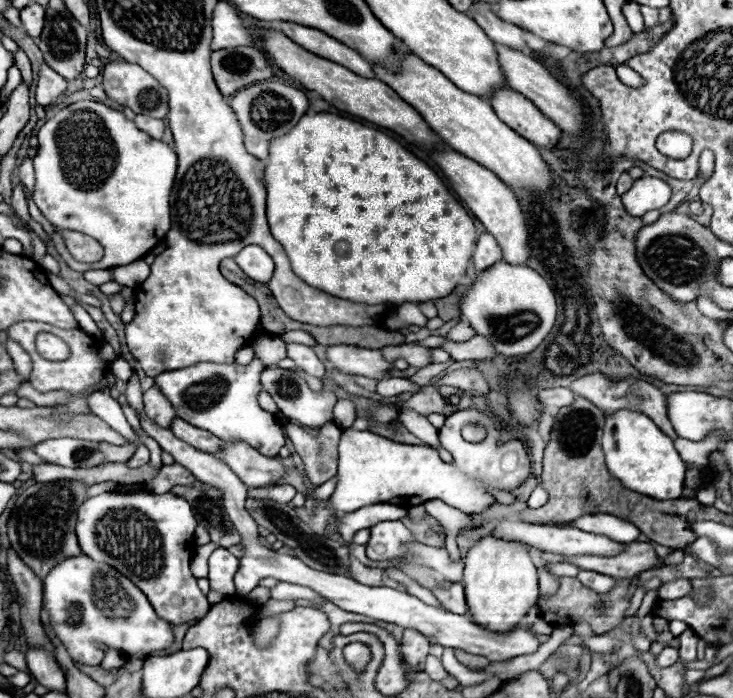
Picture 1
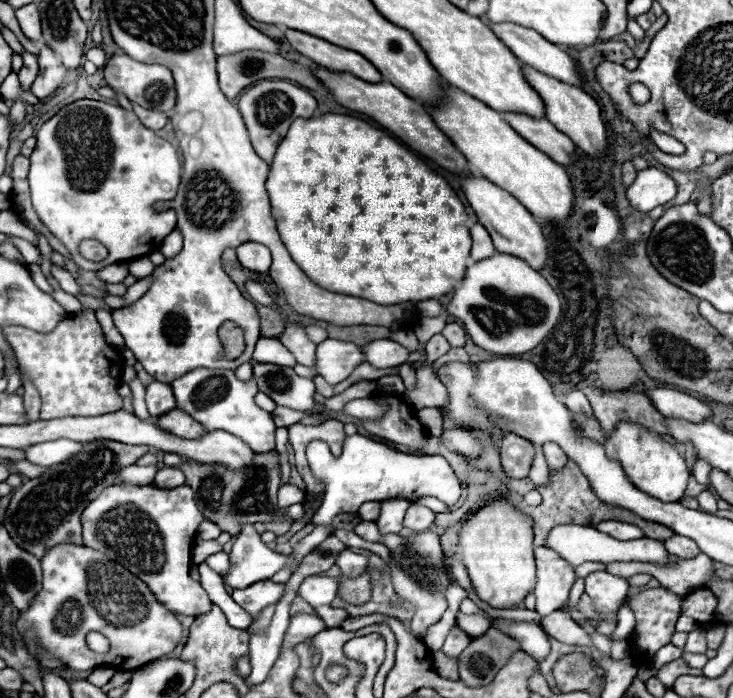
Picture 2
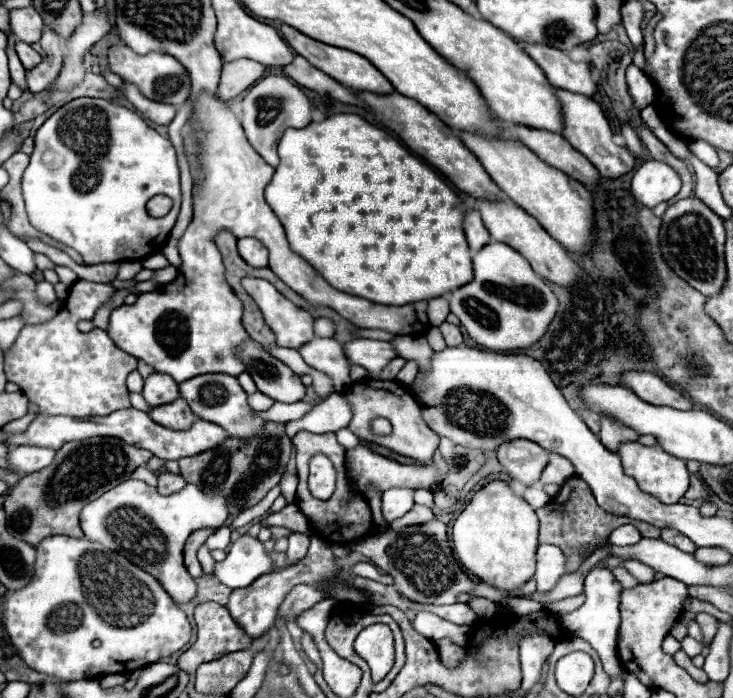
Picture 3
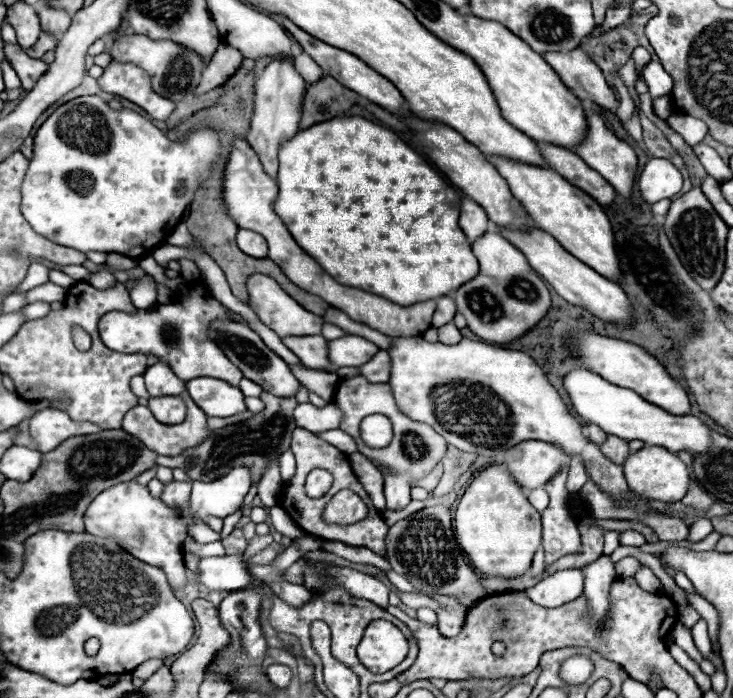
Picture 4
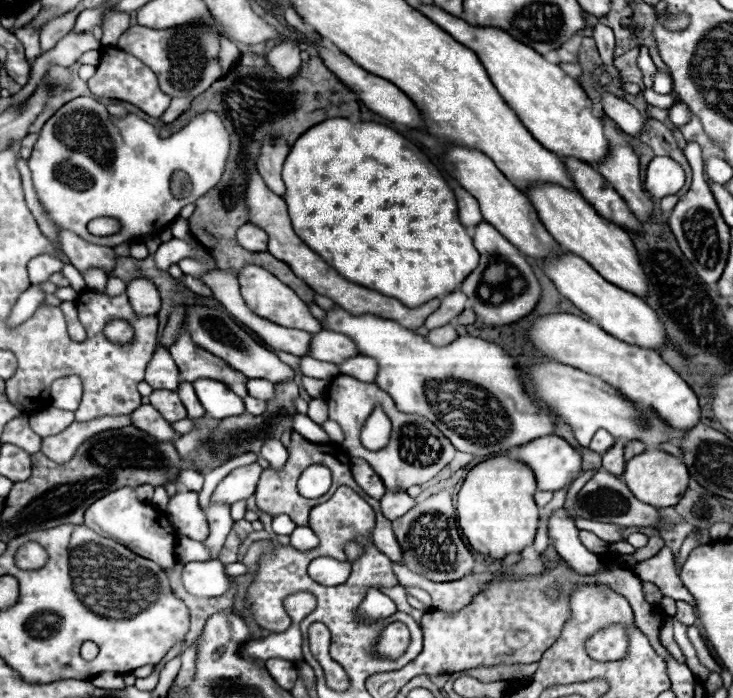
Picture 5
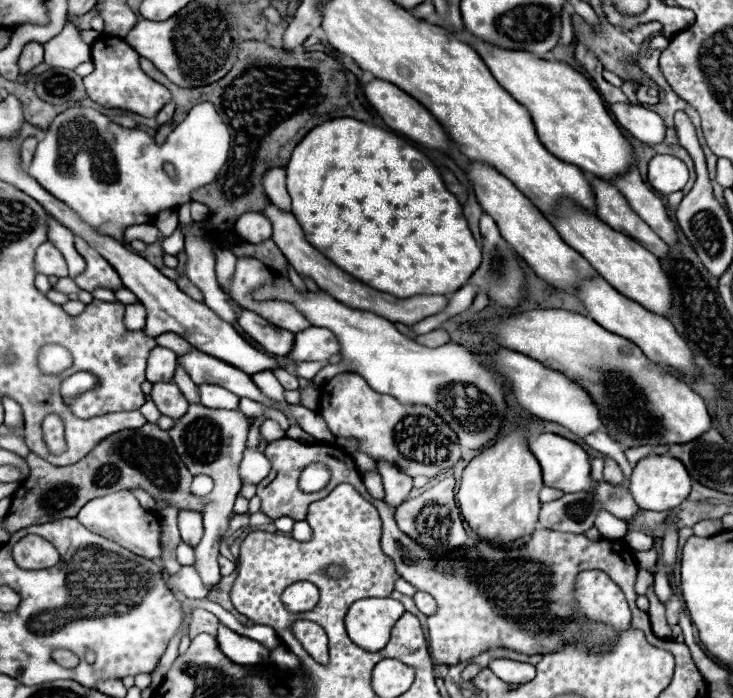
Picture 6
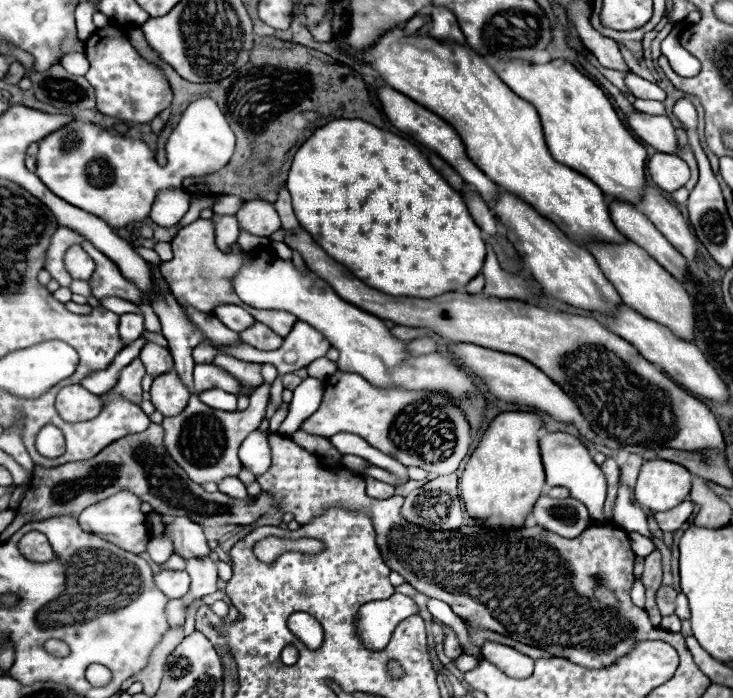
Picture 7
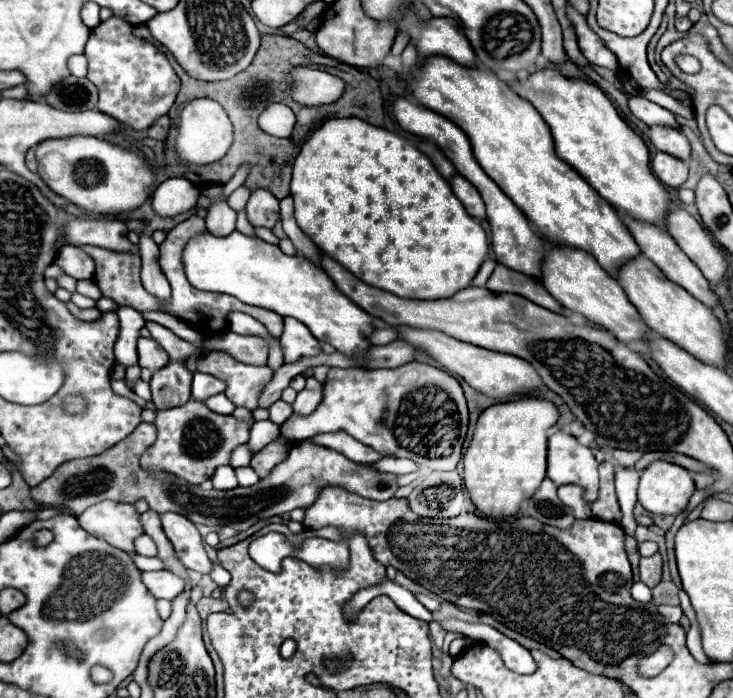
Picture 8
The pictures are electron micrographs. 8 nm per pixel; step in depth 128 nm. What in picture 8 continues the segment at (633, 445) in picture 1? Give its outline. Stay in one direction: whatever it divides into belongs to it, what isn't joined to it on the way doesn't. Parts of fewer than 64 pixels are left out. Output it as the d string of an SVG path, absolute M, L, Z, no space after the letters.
M658 460L642 472L638 502L652 514L676 516L684 510L694 490L692 476L686 468Z

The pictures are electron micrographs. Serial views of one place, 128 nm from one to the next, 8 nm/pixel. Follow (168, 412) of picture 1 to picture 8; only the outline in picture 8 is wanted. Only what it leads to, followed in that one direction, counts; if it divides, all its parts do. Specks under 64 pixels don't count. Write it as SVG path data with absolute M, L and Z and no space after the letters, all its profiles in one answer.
M140 338L138 340L138 364L142 368L148 368L152 372L164 368L170 362L168 352L152 338Z

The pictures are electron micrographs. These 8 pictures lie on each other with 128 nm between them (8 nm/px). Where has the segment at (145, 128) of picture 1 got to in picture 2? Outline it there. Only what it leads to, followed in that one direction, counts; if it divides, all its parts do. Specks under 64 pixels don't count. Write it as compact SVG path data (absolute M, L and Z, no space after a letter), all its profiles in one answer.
M134 104L134 114L140 118L140 122L150 128L150 130L160 130L164 128L164 124L168 122L168 114L166 112L154 112L154 110L146 110L138 104Z

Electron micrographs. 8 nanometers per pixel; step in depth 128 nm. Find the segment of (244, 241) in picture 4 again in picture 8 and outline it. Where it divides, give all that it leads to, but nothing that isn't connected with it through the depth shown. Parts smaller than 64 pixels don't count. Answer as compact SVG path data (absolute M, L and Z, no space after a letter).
M254 190L246 204L248 220L254 228L274 228L278 218L278 200L268 190Z

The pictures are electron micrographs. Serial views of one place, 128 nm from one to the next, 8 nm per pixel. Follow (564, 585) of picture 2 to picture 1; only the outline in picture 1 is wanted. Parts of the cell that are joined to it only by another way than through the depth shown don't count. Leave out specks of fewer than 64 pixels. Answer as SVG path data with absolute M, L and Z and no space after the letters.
M538 570L538 574L540 574L540 592L542 594L546 594L546 596L550 596L550 594L554 594L556 590L558 590L558 582L556 582L556 576L552 576L550 572L546 572L546 570Z

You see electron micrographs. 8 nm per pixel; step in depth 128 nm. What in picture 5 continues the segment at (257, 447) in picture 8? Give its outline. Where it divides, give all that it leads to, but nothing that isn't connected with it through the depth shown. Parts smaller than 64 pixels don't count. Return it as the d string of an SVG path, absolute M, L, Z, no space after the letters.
M254 462L248 466L240 466L232 470L212 492L212 502L224 502L232 506L238 500L246 500L256 492L258 478L262 474L262 468Z

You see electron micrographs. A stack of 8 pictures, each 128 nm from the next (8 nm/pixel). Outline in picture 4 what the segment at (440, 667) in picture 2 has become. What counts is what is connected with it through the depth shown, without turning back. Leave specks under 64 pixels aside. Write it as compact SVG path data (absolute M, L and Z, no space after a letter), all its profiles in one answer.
M434 598L434 600L438 600L438 602L442 602L442 604L446 604L446 606L450 606L450 610L440 610L438 612L438 620L440 620L440 624L438 624L438 630L444 634L444 636L448 636L448 638L452 638L454 634L458 634L460 632L460 626L464 624L464 618L466 618L466 614L464 614L464 604L460 604L458 600L454 600L454 598Z

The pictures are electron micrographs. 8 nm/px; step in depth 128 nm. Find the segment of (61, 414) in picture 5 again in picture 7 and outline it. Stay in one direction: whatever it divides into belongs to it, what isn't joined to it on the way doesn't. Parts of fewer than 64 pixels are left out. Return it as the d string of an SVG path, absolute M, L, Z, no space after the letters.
M48 424L40 430L38 438L36 438L36 448L40 450L40 454L44 454L46 458L56 458L60 454L64 454L66 450L66 442L64 442L64 434L60 428L56 428L54 424Z

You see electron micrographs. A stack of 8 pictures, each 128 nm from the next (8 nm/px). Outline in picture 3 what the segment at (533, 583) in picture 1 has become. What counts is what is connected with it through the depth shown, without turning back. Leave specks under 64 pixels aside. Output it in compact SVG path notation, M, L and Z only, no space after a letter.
M492 480L474 494L452 528L454 552L460 562L482 582L496 590L510 592L534 576L534 554L538 546L538 518L520 496L502 480Z

